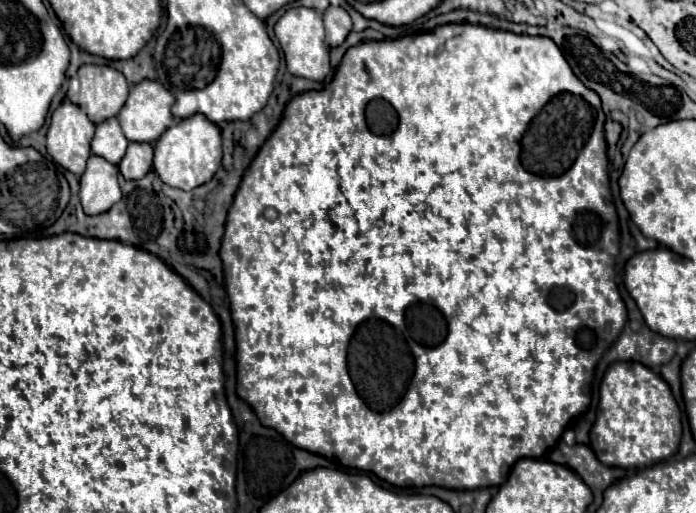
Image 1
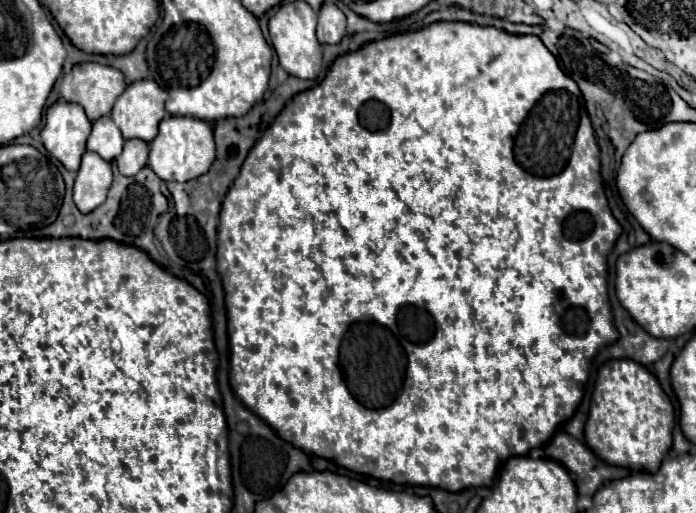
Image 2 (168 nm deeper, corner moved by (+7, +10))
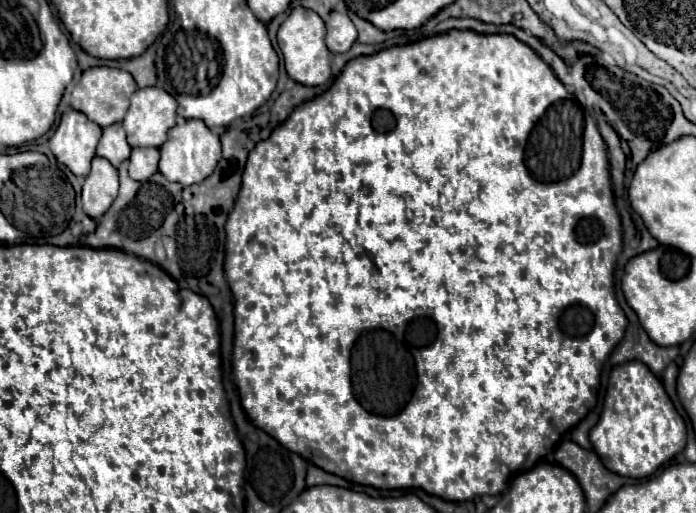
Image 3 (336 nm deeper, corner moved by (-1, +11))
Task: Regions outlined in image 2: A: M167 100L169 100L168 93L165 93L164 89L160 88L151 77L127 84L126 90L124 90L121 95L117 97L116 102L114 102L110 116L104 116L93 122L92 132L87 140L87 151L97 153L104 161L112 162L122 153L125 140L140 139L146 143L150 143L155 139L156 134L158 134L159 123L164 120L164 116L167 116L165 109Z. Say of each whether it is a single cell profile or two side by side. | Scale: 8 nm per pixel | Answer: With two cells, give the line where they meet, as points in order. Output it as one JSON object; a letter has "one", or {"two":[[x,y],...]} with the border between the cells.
{"A":{"two":[[110,116],[117,128],[125,139]]}}

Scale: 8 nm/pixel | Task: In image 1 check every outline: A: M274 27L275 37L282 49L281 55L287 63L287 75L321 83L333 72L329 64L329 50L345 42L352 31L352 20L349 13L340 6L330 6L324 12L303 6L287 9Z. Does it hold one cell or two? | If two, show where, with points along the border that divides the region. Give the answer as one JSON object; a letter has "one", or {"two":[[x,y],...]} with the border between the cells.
{"A":{"two":[[322,12],[324,42],[329,48]]}}

